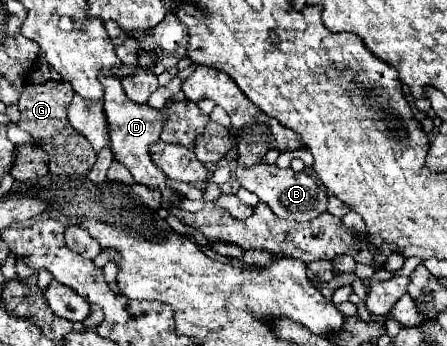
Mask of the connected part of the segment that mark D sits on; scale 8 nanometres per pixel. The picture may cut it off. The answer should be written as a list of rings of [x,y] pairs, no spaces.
[[[101,76],[101,84],[105,88],[105,98],[103,98],[105,104],[103,104],[103,110],[105,110],[105,116],[109,120],[109,128],[113,128],[113,144],[111,144],[111,148],[113,148],[115,160],[119,160],[121,164],[125,164],[129,168],[129,172],[133,174],[135,182],[147,184],[151,188],[159,188],[163,202],[165,204],[171,204],[173,208],[179,208],[179,204],[183,202],[183,196],[175,188],[171,188],[167,184],[167,176],[153,162],[153,158],[149,154],[151,144],[159,140],[161,130],[163,130],[163,124],[165,124],[165,118],[163,118],[161,110],[151,108],[149,104],[133,104],[127,98],[127,94],[123,92],[121,82],[115,80],[113,76]]]

